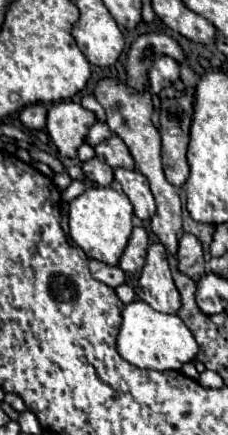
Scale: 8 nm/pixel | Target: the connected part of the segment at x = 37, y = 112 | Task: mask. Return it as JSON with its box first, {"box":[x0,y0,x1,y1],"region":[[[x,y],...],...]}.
{"box":[20,103,46,129],"region":[[[40,103],[24,107],[20,111],[20,123],[26,129],[44,129],[44,125],[46,125],[46,107],[42,107]]]}

